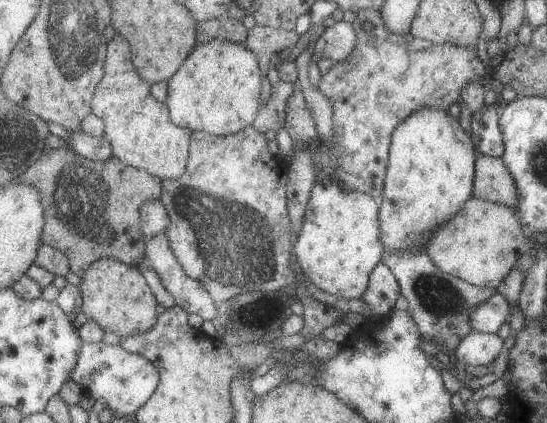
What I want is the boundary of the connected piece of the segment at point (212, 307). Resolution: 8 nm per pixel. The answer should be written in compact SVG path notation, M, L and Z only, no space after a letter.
M167 232L148 239L146 258L150 267L158 274L161 284L174 298L175 305L184 308L188 314L199 315L204 321L214 320L218 316L218 304L212 299L212 294L206 290L204 283L188 276L172 251Z

